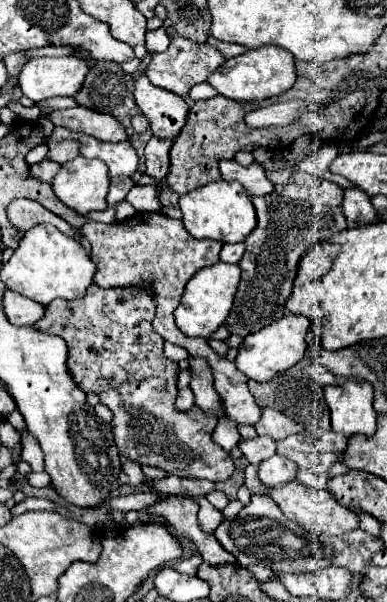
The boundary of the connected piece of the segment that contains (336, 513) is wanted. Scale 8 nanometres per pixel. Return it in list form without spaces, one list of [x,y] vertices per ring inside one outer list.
[[[289,481],[281,487],[273,487],[269,491],[269,497],[281,507],[283,515],[291,521],[295,521],[297,525],[301,525],[305,531],[309,531],[311,535],[343,535],[351,529],[357,529],[357,517],[345,509],[331,493],[327,491],[317,491],[311,487],[305,487],[297,481]]]

